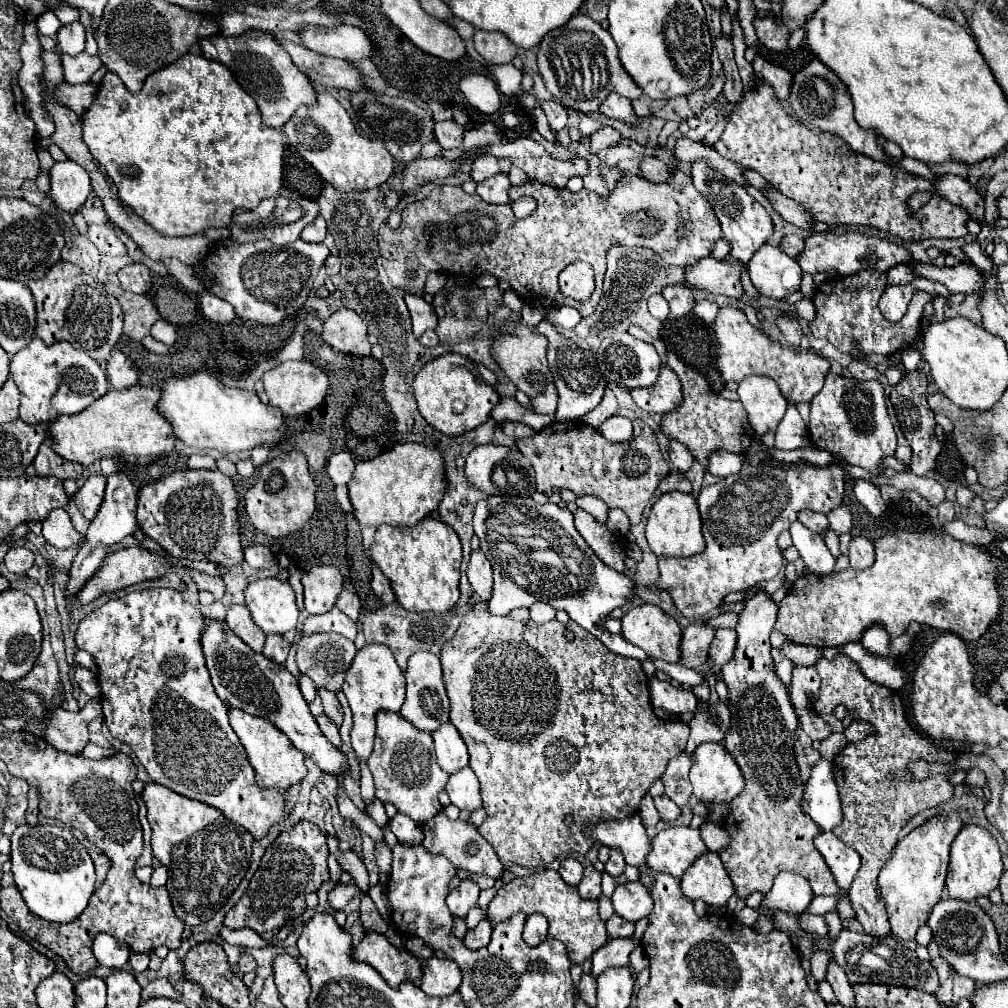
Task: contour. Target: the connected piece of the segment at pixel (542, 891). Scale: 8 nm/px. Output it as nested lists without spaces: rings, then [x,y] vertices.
[[[539,869],[527,877],[515,877],[511,883],[501,887],[487,909],[487,919],[491,927],[509,919],[511,915],[523,911],[525,915],[541,913],[549,919],[549,935],[567,947],[567,957],[573,965],[581,965],[599,947],[607,943],[605,923],[599,919],[599,903],[581,899],[577,887],[567,885],[561,875],[553,869]]]

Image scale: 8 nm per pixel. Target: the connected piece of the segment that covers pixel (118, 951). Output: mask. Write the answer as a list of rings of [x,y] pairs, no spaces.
[[[97,933],[93,939],[93,955],[99,961],[99,965],[121,969],[129,961],[129,953],[131,949],[123,941],[107,933]]]

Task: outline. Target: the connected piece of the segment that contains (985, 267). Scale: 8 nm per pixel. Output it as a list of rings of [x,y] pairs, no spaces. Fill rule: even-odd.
[[[964,246],[963,251],[970,257],[971,262],[981,271],[987,271],[997,276],[997,267],[992,260],[981,253],[980,246]]]

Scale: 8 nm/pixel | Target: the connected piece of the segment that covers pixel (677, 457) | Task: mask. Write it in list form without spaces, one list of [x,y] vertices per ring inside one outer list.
[[[669,441],[669,447],[667,447],[667,453],[669,453],[669,459],[671,463],[679,469],[679,471],[687,471],[691,465],[693,465],[693,455],[689,453],[689,449],[679,443],[679,441]]]

